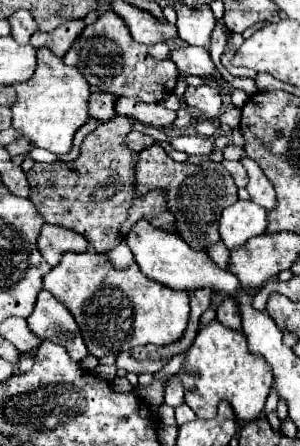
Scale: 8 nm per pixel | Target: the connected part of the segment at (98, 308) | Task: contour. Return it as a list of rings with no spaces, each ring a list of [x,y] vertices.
[[[98,252],[62,254],[60,264],[44,276],[44,288],[60,298],[74,314],[86,348],[96,358],[120,354],[140,344],[166,346],[176,342],[188,324],[190,306],[186,292],[146,278],[136,262],[118,270]]]

